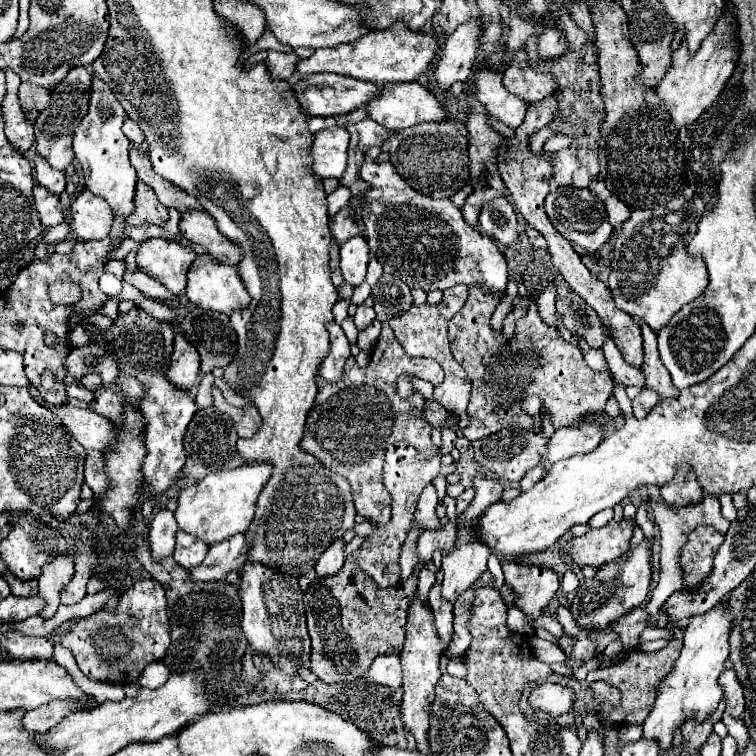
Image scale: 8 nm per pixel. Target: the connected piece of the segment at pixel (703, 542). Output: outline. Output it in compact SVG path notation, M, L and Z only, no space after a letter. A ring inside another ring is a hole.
M700 526L688 534L688 542L680 556L684 570L684 588L698 588L712 570L712 562L724 536L710 526Z

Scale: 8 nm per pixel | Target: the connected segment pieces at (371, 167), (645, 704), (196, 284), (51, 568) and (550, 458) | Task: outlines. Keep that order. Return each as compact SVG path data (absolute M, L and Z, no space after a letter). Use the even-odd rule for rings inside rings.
M366 158L360 176L370 186L382 190L380 200L364 208L362 222L370 250L384 266L384 272L424 292L468 284L486 286L494 290L494 294L506 294L508 266L504 254L492 238L466 224L462 210L456 208L452 200L434 200L412 190L390 162L376 164Z
M670 640L666 648L652 652L652 654L642 654L642 652L632 652L626 658L614 662L608 668L602 670L594 670L588 672L588 678L584 682L584 686L592 686L596 680L602 680L606 684L612 684L614 688L618 688L622 692L620 704L616 708L606 708L606 716L610 722L624 726L624 724L642 724L644 716L648 716L648 708L652 708L652 696L656 696L656 684L660 684L660 680L664 680L664 676L668 676L668 672L672 672L678 656L680 656L680 648L682 642L680 640Z
M202 254L196 258L188 272L188 286L186 286L188 300L204 310L232 314L232 310L244 310L250 306L250 294L244 288L244 282L240 280L236 266L224 266L216 262L210 254Z
M72 554L56 556L56 560L50 560L42 572L40 572L40 596L46 598L46 608L40 612L42 618L52 618L60 606L60 592L72 580L74 574L74 558Z
M584 420L578 428L560 428L554 432L552 440L548 442L548 454L546 464L554 464L558 460L570 458L574 454L586 454L598 448L598 444L604 440L604 430L600 422Z

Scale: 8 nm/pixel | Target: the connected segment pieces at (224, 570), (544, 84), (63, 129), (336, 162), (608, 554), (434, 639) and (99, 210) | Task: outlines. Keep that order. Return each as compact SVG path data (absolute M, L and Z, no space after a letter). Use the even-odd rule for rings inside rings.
M236 534L210 546L204 562L190 570L192 580L224 580L228 572L238 570L248 562L248 540L244 534Z
M516 52L512 64L504 72L504 86L508 92L516 94L524 102L538 102L556 92L556 82L552 74L536 74L528 62L524 52Z
M84 66L72 68L68 76L56 84L56 88L50 90L52 100L50 106L44 108L36 122L34 122L34 134L36 134L36 152L42 154L54 168L62 170L64 166L70 166L74 162L74 152L72 152L72 134L80 120L88 112L88 98L90 98L90 82L92 74Z
M332 126L314 134L314 172L320 178L342 178L348 164L348 142L350 134L340 126Z
M612 520L604 528L588 530L588 534L572 538L572 560L578 566L602 566L620 558L628 552L634 526L632 520Z
M414 592L414 598L408 608L408 622L406 622L406 640L400 650L400 662L404 670L404 696L402 696L402 722L410 728L418 742L418 750L424 754L430 754L428 748L428 718L430 718L430 704L434 698L434 686L440 680L440 670L438 662L442 656L440 648L440 636L436 636L436 626L434 626L434 616L428 606L428 602L420 600L418 592Z
M84 190L72 202L72 230L84 242L104 240L112 228L112 208L100 196Z

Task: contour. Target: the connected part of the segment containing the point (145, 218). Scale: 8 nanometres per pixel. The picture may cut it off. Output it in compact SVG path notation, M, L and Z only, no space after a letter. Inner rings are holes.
M142 180L136 182L136 196L134 196L134 210L128 216L130 226L142 226L142 224L156 224L162 226L168 220L168 208L164 208L158 200L152 188L148 188Z

